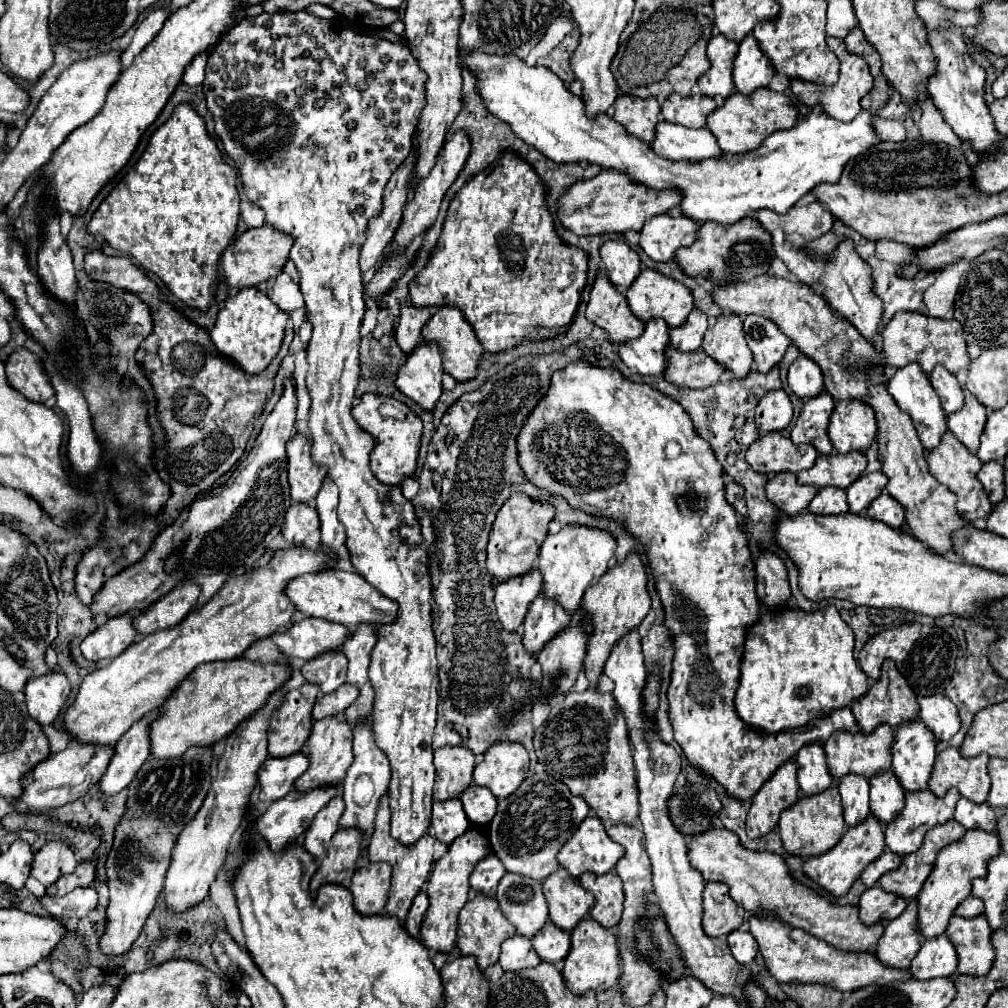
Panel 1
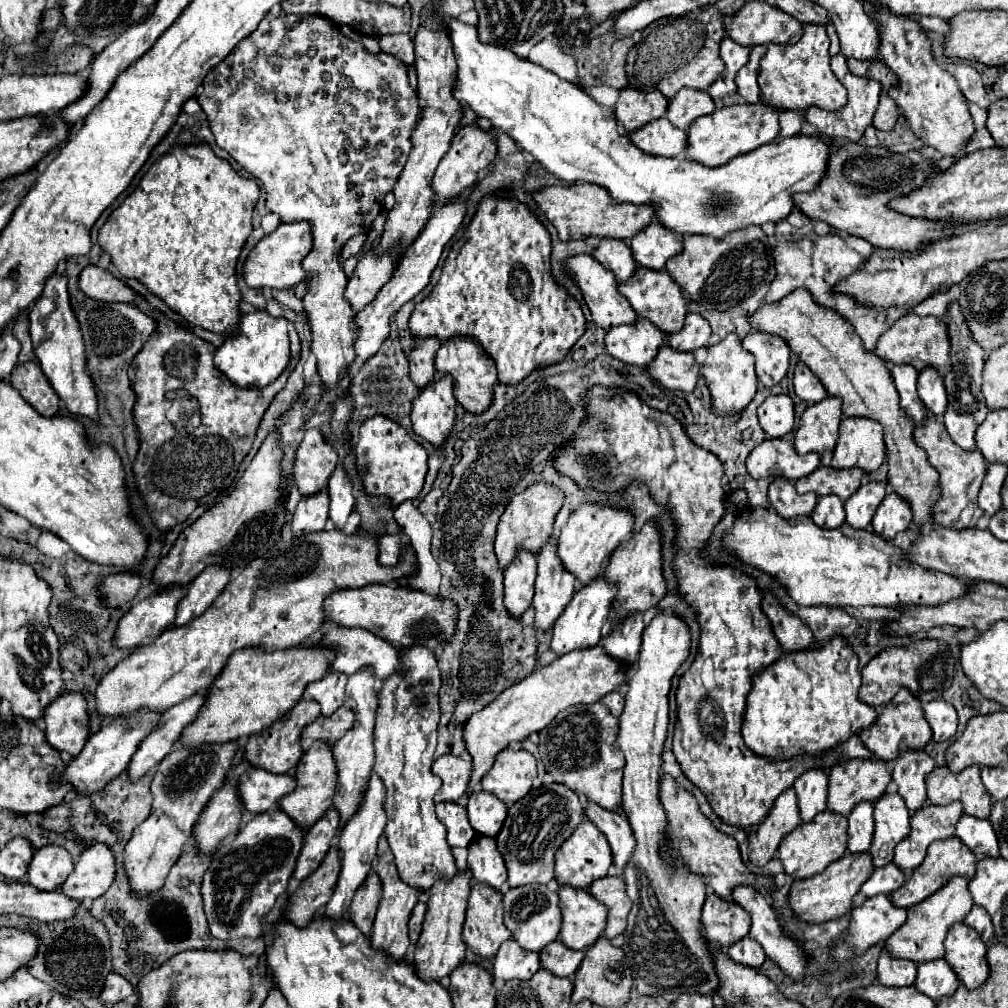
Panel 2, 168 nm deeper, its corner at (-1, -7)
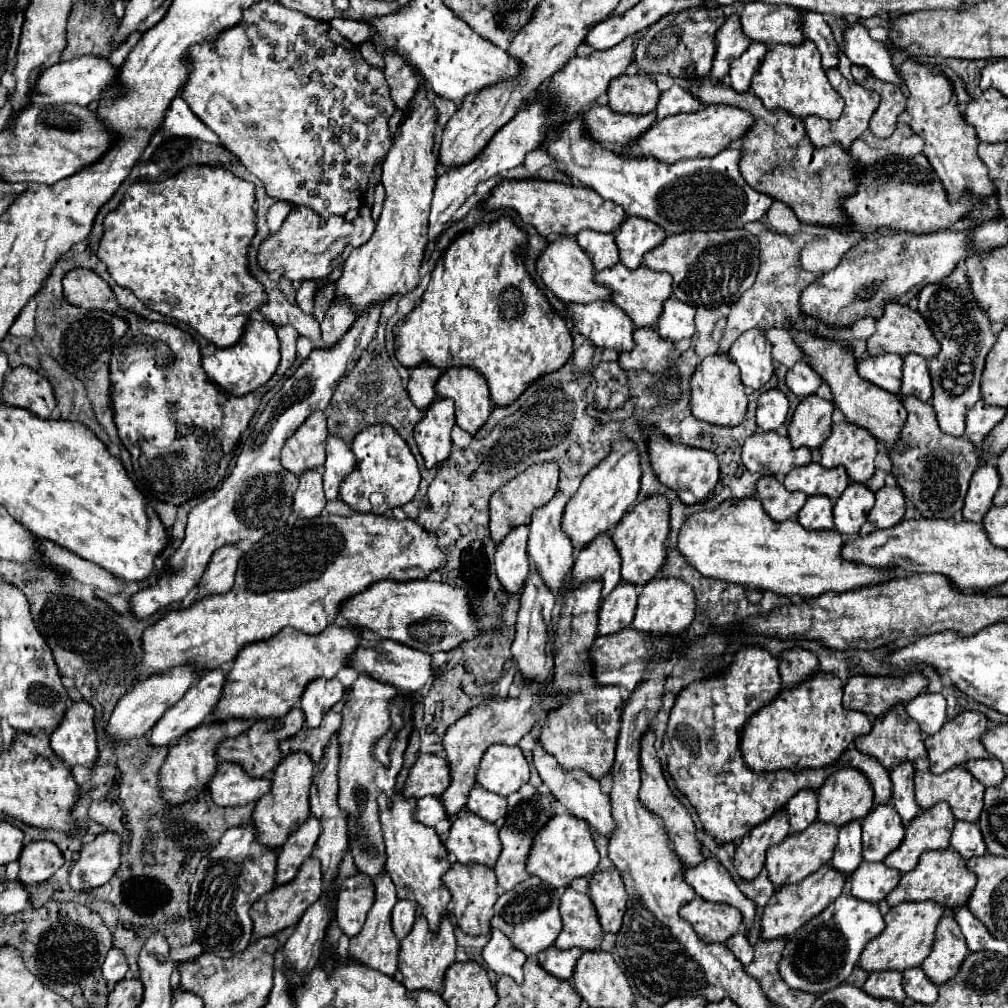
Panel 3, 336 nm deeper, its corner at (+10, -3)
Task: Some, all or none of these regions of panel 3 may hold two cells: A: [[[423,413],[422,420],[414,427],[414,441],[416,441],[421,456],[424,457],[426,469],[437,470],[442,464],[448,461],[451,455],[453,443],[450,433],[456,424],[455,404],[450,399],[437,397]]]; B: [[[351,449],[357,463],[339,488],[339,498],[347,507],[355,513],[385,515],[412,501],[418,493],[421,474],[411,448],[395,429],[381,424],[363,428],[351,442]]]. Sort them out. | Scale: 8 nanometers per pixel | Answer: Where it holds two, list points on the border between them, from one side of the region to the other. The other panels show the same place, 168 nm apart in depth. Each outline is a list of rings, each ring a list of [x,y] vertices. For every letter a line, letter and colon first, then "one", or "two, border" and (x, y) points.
A: one
B: one

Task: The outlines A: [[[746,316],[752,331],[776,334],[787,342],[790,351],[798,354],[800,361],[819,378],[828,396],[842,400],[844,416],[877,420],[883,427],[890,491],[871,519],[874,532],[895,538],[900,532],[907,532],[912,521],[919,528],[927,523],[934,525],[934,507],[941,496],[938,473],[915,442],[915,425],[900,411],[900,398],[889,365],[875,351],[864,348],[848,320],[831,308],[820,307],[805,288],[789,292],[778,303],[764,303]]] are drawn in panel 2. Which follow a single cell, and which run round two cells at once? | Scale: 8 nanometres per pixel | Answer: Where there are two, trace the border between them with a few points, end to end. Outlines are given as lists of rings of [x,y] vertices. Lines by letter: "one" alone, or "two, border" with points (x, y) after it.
A: two, border (890, 491), (899, 495), (908, 504), (912, 520)

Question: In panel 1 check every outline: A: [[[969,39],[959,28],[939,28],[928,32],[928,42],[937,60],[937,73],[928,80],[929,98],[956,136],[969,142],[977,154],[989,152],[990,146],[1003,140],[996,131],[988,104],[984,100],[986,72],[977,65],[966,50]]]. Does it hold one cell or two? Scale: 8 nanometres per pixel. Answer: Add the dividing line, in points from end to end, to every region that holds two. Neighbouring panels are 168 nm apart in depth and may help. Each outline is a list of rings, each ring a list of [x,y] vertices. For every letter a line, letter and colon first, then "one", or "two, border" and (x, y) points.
A: one

